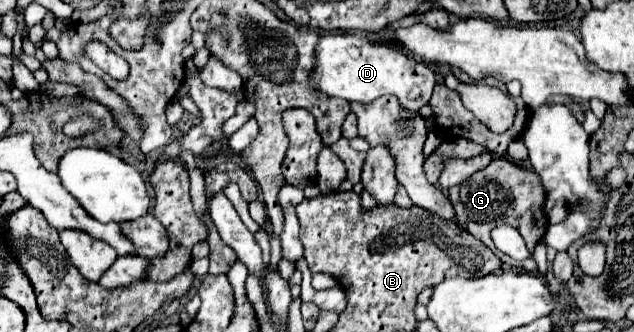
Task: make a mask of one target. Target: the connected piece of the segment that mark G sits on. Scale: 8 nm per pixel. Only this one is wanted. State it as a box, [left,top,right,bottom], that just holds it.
[451,158,547,272]

